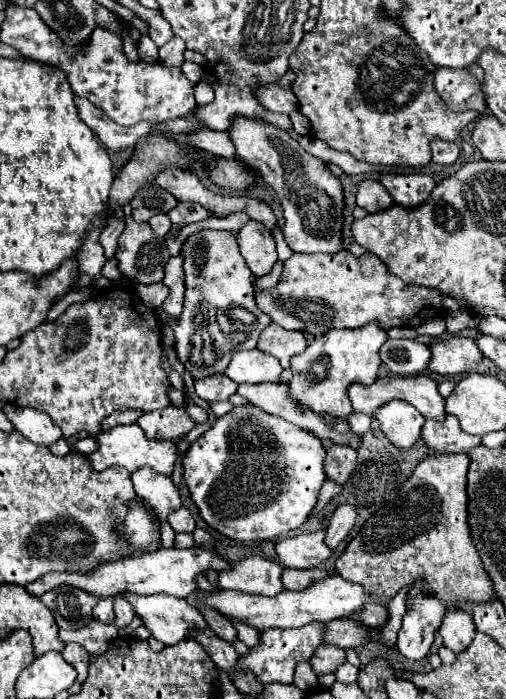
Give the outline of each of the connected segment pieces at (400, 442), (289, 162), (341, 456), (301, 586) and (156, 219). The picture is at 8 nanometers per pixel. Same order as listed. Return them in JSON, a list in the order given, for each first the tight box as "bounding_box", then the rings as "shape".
[{"bounding_box":[375,400,425,450],"shape":[[[393,400],[393,404],[379,408],[375,412],[375,418],[379,420],[381,430],[389,442],[399,450],[407,450],[419,440],[421,426],[425,422],[425,418],[411,404],[405,404],[401,400]]]},{"bounding_box":[229,116,343,254],"shape":[[[233,116],[233,122],[229,126],[229,138],[237,150],[237,156],[249,164],[253,170],[257,170],[263,180],[277,192],[281,206],[283,206],[283,216],[285,216],[285,240],[293,252],[305,252],[305,254],[315,254],[315,252],[325,252],[325,254],[335,254],[341,250],[341,224],[343,224],[343,186],[341,180],[335,178],[327,164],[321,162],[319,158],[307,154],[297,140],[289,136],[287,130],[269,124],[263,118],[253,118],[253,116]]]},{"bounding_box":[325,446,357,484],"shape":[[[331,446],[327,448],[327,456],[325,456],[325,474],[327,480],[335,482],[335,484],[345,484],[345,480],[349,478],[349,474],[353,472],[357,464],[357,452],[351,446]]]},{"bounding_box":[283,568,327,590],"shape":[[[313,568],[313,570],[283,570],[283,580],[285,580],[285,588],[287,590],[305,590],[309,588],[313,582],[327,578],[327,572],[321,568]]]},{"bounding_box":[149,214,171,236],"shape":[[[157,214],[149,220],[153,232],[157,232],[157,236],[165,236],[169,230],[171,230],[171,220],[167,214]]]}]

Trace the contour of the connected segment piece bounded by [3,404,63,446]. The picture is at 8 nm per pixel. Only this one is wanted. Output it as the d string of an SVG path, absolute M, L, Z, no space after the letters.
M7 404L3 408L3 412L13 422L15 430L21 432L25 438L29 438L35 444L51 446L53 442L63 438L61 430L57 426L53 426L43 412L39 414L33 408L19 408L19 406L11 406L11 404Z

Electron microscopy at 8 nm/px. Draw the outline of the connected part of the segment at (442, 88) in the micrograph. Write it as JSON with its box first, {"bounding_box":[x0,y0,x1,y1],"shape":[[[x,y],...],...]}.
{"bounding_box":[435,68,487,114],"shape":[[[437,68],[435,72],[435,90],[447,108],[455,112],[475,110],[479,114],[487,112],[485,96],[481,90],[481,82],[473,74],[457,74],[467,70],[455,68]]]}

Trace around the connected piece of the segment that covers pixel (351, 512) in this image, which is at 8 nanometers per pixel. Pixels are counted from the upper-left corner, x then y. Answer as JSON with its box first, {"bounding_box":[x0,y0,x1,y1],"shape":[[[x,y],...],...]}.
{"bounding_box":[325,504,357,548],"shape":[[[351,504],[337,506],[337,510],[335,510],[333,518],[331,518],[331,524],[327,528],[327,534],[325,534],[325,544],[329,544],[329,548],[337,548],[337,544],[353,528],[355,520],[357,520],[357,514],[355,514],[355,508]]]}

